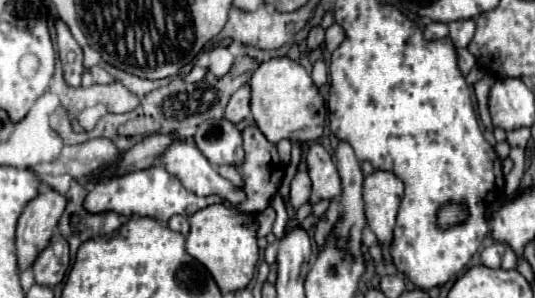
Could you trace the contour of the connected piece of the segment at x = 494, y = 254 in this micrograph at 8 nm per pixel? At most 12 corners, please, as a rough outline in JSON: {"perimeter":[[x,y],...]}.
{"perimeter":[[495,241],[481,251],[481,263],[497,269],[505,245]]}

